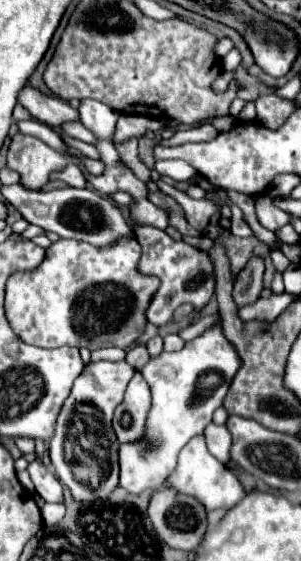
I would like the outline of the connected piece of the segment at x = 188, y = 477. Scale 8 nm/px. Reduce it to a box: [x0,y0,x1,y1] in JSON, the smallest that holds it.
[165,436,245,512]

